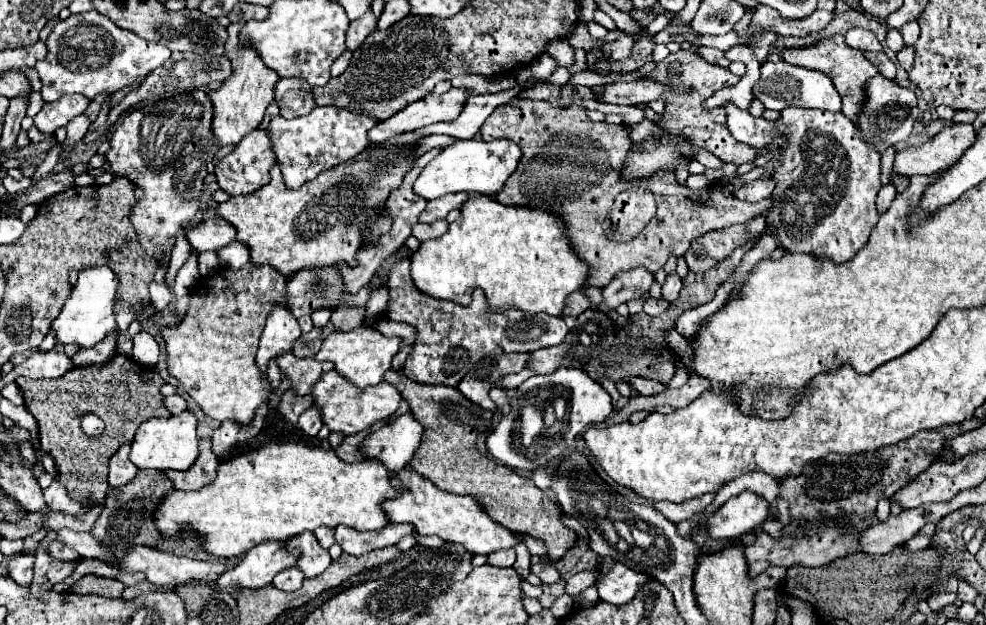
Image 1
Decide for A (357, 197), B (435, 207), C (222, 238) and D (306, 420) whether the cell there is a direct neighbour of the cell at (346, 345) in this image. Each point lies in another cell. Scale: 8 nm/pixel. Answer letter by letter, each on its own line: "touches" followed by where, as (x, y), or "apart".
A: apart
B: apart
C: apart
D: apart

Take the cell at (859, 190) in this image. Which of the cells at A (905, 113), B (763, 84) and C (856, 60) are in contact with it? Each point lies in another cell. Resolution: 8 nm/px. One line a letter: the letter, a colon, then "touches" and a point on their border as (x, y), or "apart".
A: touches (863, 140)
B: touches (810, 108)
C: touches (847, 116)

